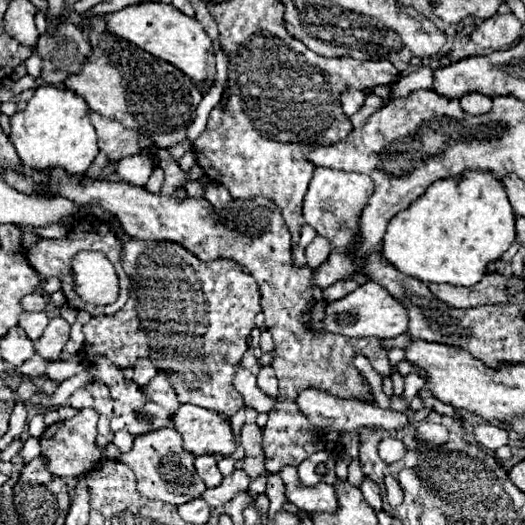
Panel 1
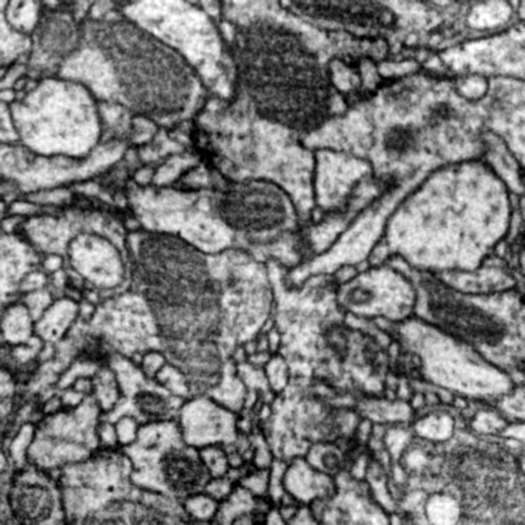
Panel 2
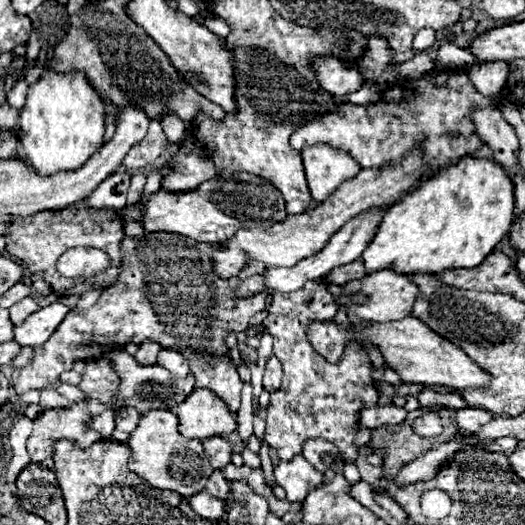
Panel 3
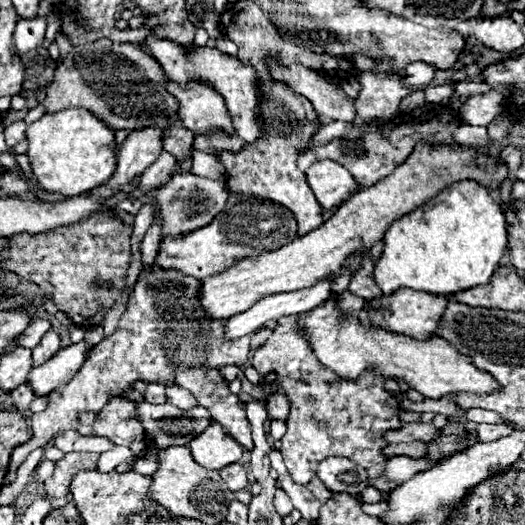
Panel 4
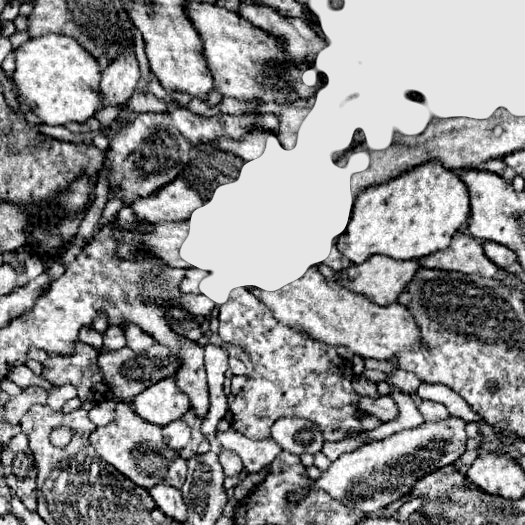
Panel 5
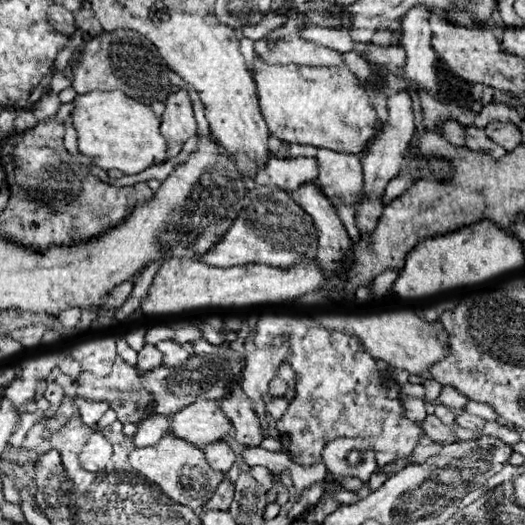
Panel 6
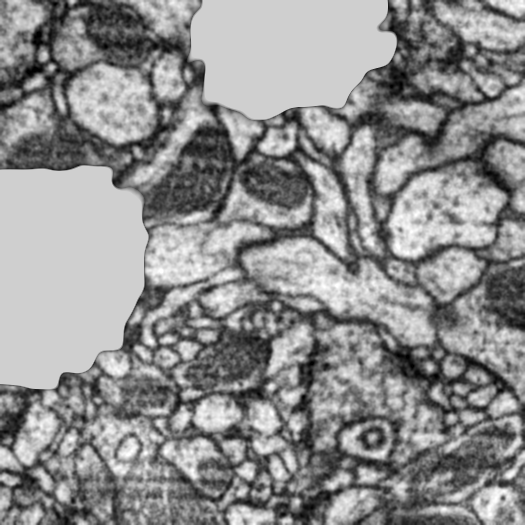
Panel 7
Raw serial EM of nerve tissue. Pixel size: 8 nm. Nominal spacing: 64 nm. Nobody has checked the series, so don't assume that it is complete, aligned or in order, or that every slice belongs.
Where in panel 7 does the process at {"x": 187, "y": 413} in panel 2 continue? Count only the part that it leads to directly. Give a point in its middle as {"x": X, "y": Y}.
{"x": 215, "y": 414}

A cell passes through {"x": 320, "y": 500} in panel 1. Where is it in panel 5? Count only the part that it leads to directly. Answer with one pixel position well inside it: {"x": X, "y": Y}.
{"x": 258, "y": 455}

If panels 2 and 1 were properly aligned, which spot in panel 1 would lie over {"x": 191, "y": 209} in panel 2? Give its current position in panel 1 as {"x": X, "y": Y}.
{"x": 191, "y": 220}

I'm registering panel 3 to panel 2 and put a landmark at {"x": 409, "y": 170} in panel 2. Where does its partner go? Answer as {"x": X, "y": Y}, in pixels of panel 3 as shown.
{"x": 413, "y": 165}

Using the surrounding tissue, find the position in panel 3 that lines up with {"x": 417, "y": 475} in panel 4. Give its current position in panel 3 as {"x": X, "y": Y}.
{"x": 396, "y": 464}

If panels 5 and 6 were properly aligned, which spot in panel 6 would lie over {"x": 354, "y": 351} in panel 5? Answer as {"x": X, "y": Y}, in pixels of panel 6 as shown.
{"x": 397, "y": 365}

